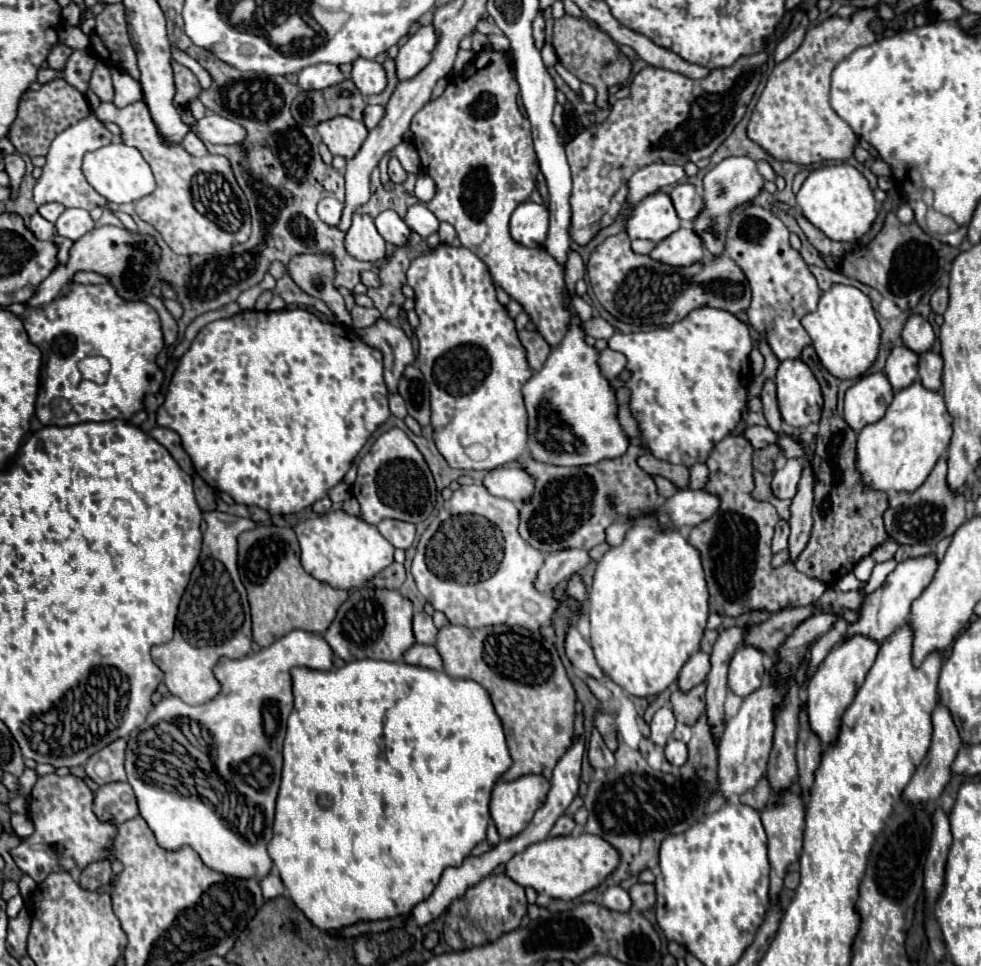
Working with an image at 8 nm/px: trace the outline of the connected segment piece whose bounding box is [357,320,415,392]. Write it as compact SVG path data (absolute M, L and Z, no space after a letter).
M379 320L375 326L357 330L357 334L367 342L369 346L381 350L385 358L385 384L389 392L397 392L397 382L405 370L405 366L415 362L413 344L407 338L407 334L393 326L387 320Z

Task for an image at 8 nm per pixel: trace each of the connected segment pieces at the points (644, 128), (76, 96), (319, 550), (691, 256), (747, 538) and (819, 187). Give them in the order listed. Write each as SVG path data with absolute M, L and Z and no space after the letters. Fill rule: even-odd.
M767 52L741 56L729 68L715 68L707 78L691 80L679 72L645 66L631 82L631 96L617 100L601 124L593 124L565 142L573 176L571 228L575 244L589 244L595 234L613 224L627 202L627 180L633 170L651 162L697 162L709 158L717 146L733 132L751 102Z
M51 80L51 82L43 84L41 90L37 90L37 92L27 90L21 96L19 108L17 108L17 118L9 128L7 140L17 148L19 154L45 156L51 140L59 132L77 124L81 118L85 118L89 114L91 114L91 108L89 108L85 96L81 92L77 92L77 88L73 88L65 80Z
M331 510L321 516L307 518L293 530L301 546L301 566L315 580L329 584L331 588L365 588L373 576L393 562L393 546L379 534L379 530L357 516L345 514L343 510Z
M679 228L669 238L661 240L649 254L653 260L669 266L689 266L703 258L699 236L691 228Z
M727 436L715 446L707 460L709 480L703 490L715 494L721 504L715 516L695 526L687 538L701 554L709 588L709 608L731 618L753 610L779 612L787 606L809 606L827 590L825 582L797 572L793 562L785 562L779 568L771 566L771 538L779 516L769 502L751 498L755 488L751 466L753 450L745 436ZM743 594L747 594L747 606L743 606Z
M835 164L835 166L813 170L805 178L795 198L797 198L797 206L801 208L801 214L815 228L819 228L829 240L839 240L839 242L857 240L871 228L877 216L877 202L873 198L867 180L857 168L849 164Z

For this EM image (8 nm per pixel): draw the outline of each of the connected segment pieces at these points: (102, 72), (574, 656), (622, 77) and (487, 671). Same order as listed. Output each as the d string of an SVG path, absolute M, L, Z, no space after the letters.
M99 60L95 64L95 70L91 74L89 80L89 88L103 100L103 102L111 102L113 100L113 84L111 84L111 74L109 74L109 66Z
M569 624L567 636L565 636L565 654L567 654L567 658L573 664L573 668L579 674L587 674L587 676L593 676L597 680L603 678L603 672L601 672L601 668L595 662L591 646L583 640L583 636L571 624Z
M563 16L555 20L553 24L553 48L557 52L559 62L575 74L581 82L589 82L597 90L597 106L607 108L607 88L617 86L621 82L627 82L631 76L631 60L619 50L619 46L611 40L609 34L605 34L601 28L589 24L587 18L573 18Z
M447 624L437 632L435 648L441 652L449 676L473 680L489 692L495 712L503 722L513 760L501 780L509 782L521 774L543 774L549 780L557 760L571 746L575 720L575 690L555 646L541 632L531 632L521 626L469 630Z

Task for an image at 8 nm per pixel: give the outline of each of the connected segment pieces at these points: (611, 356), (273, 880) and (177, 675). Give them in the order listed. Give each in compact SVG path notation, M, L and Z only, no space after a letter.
M603 350L603 354L599 356L597 364L601 368L601 374L607 378L607 380L613 380L619 376L621 370L625 370L625 356L619 354L619 352L613 352L613 350Z
M267 874L265 878L261 878L261 888L263 888L263 896L267 900L285 894L285 886L277 874Z
M219 510L201 514L207 522L203 550L179 604L175 638L151 648L153 662L165 674L165 686L187 704L203 704L215 698L219 694L219 682L213 676L217 660L225 654L249 654L253 642L247 592L237 574L237 536L245 530L253 530L257 524L249 518Z

